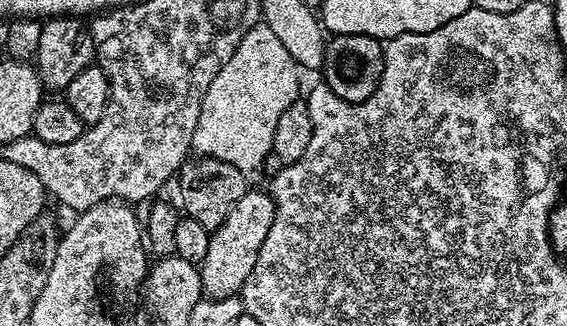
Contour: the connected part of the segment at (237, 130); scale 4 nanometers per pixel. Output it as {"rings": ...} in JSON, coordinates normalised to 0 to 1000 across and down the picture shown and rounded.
{"rings":[[[464,67],[437,86],[413,166],[406,166],[377,252],[370,252],[360,279],[349,387],[339,426],[340,457],[354,482],[402,503],[429,534],[462,512],[480,460],[490,362],[520,322],[515,316],[529,282],[527,227],[519,178],[511,178],[504,141],[490,129],[480,92]]]}

